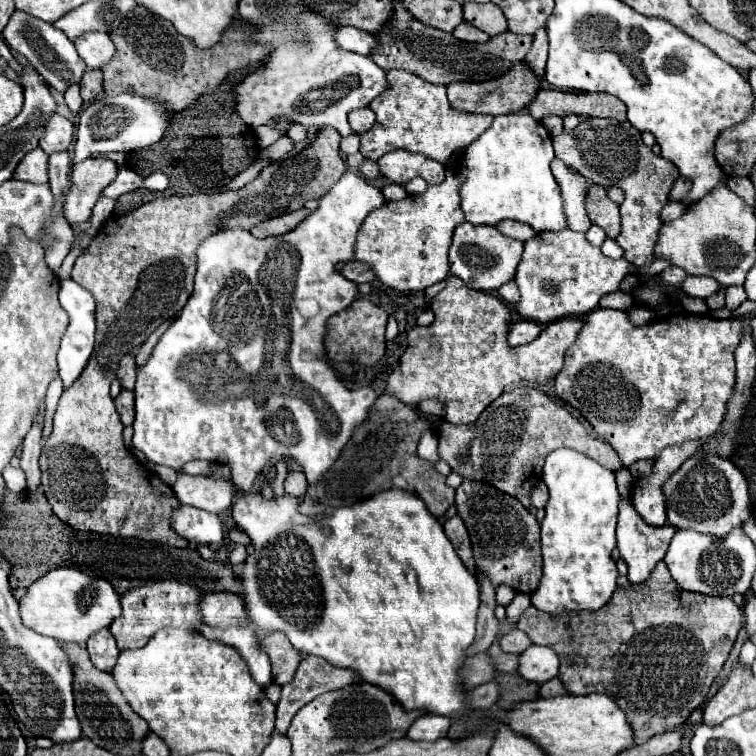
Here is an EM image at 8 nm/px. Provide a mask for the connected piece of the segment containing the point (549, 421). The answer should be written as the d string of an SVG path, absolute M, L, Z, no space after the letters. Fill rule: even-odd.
M529 386L503 392L473 424L455 426L443 420L439 426L439 456L449 462L453 472L507 492L529 510L529 492L541 480L545 456L557 448L575 448L613 472L621 468L619 456L607 442L589 436L581 422L575 420L559 402Z

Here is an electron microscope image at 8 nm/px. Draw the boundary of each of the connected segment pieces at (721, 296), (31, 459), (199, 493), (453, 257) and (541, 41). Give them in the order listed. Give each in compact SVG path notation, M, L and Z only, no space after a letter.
M721 288L721 290L717 290L715 294L711 294L711 296L705 300L705 304L709 306L709 310L719 310L719 308L723 308L723 306L725 306L725 290Z
M35 422L29 430L29 434L23 440L21 446L21 468L25 470L27 476L27 488L29 490L39 490L39 456L41 456L41 430L43 422Z
M177 470L177 480L171 488L179 502L221 516L231 508L233 496L237 492L233 480L217 476L191 476L183 470Z
M465 221L455 228L455 234L453 234L453 244L449 250L451 274L461 278L473 290L495 292L503 284L515 278L515 270L521 262L523 246L525 246L523 242L501 234L495 226L474 226Z
M539 28L533 36L533 46L529 50L529 54L525 56L525 62L535 68L537 76L545 74L545 62L547 62L547 32L545 28Z

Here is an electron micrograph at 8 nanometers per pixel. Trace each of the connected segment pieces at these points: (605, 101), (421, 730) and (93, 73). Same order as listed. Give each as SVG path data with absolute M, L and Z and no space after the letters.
M541 88L537 98L531 102L529 112L535 118L545 118L547 114L585 114L599 118L615 118L619 122L625 120L625 104L605 92L563 92L555 88Z
M425 714L425 716L419 716L409 732L407 732L407 738L409 740L415 740L415 742L435 742L439 738L445 738L447 736L447 730L449 730L449 718L445 716L431 716L431 714Z
M91 68L81 78L81 96L85 102L91 102L103 92L103 72L99 68Z

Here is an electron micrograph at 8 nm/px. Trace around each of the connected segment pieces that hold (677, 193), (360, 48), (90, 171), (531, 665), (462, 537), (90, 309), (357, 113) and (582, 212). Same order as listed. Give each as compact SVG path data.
M679 178L679 180L673 184L673 188L671 188L671 192L669 192L669 198L671 198L671 200L681 200L689 190L691 190L691 180Z
M341 26L335 32L335 42L343 50L365 54L365 56L369 56L377 46L377 42L371 34L365 34L363 30L355 30L353 26Z
M87 158L73 166L71 188L63 202L63 214L71 226L89 222L91 210L101 196L101 190L109 186L117 176L117 164L105 158Z
M531 644L519 656L519 674L525 680L543 684L559 674L559 656L551 646Z
M453 516L453 518L449 518L449 520L443 524L443 528L445 528L445 534L447 534L447 538L451 540L453 548L457 550L461 562L467 566L469 572L473 572L473 570L475 570L475 562L473 562L471 542L469 542L467 530L465 530L465 526L463 526L463 520L461 520L459 516Z
M72 279L60 281L58 297L63 310L69 314L69 328L61 338L61 350L57 356L59 376L63 380L63 386L69 388L79 378L79 374L83 372L83 368L87 366L87 362L93 354L93 346L95 346L95 300L85 288L81 288Z
M359 108L349 114L349 124L357 134L367 132L373 126L373 122L375 122L375 114L371 112L371 108Z
M557 158L551 162L551 172L561 188L567 226L575 232L587 232L591 228L591 220L587 214L587 194L589 194L589 188L595 184L585 176L581 176L579 172L565 166Z

